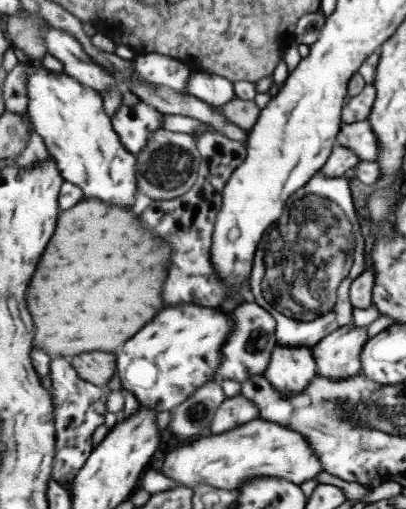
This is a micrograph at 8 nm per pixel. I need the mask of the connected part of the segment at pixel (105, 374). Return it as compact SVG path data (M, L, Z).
M90 351L85 355L70 357L79 375L89 383L106 387L118 371L118 355L105 351Z

